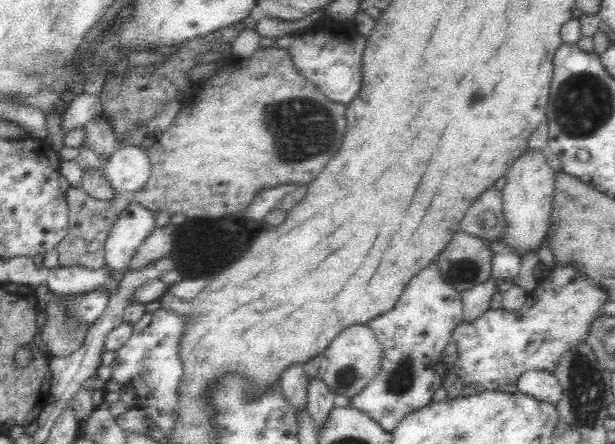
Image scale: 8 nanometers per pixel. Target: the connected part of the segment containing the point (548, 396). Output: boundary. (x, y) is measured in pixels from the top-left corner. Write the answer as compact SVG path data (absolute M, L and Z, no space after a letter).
M542 370L525 371L517 381L517 388L523 395L530 395L539 402L557 405L564 395L557 377Z

